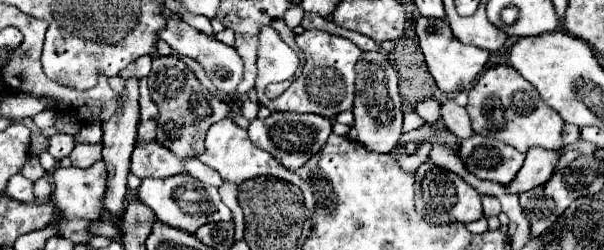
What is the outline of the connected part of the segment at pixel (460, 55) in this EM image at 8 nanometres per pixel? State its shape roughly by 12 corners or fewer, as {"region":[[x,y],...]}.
{"region":[[444,19],[416,21],[430,75],[444,93],[472,85],[490,55],[460,43]]}

